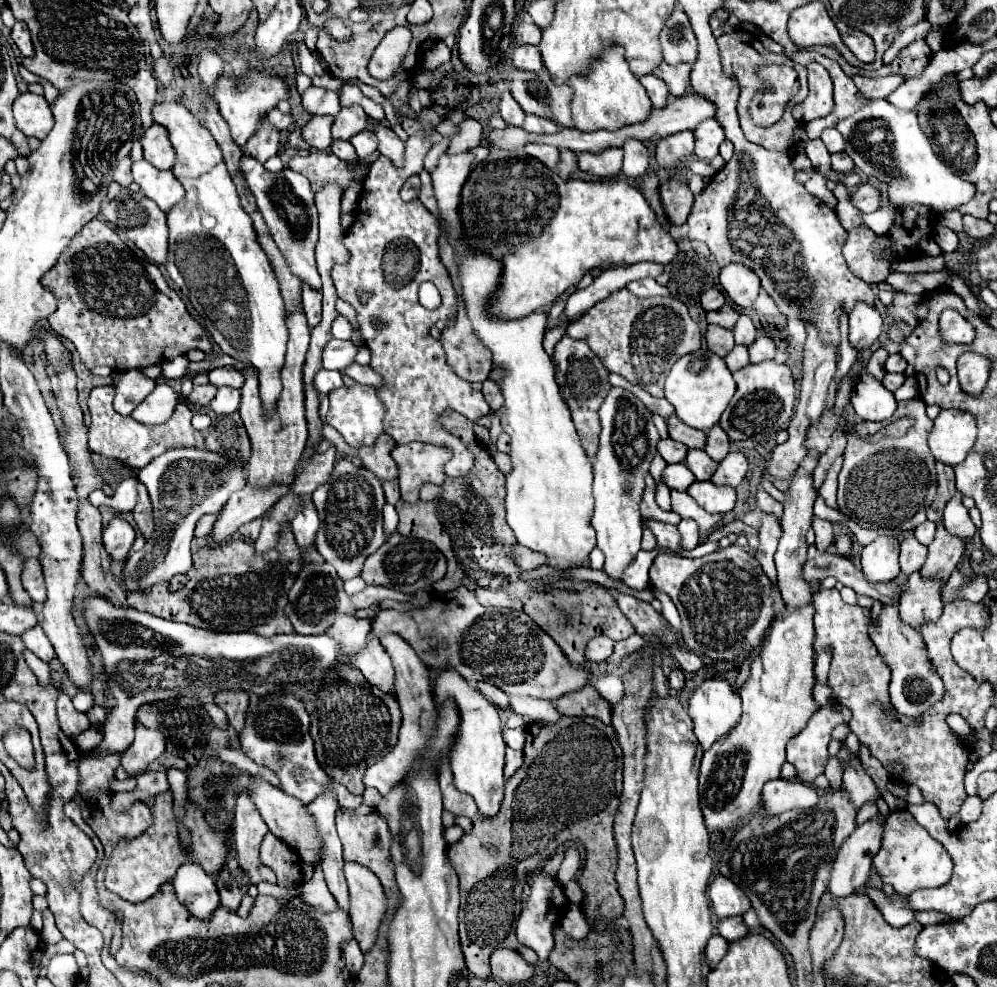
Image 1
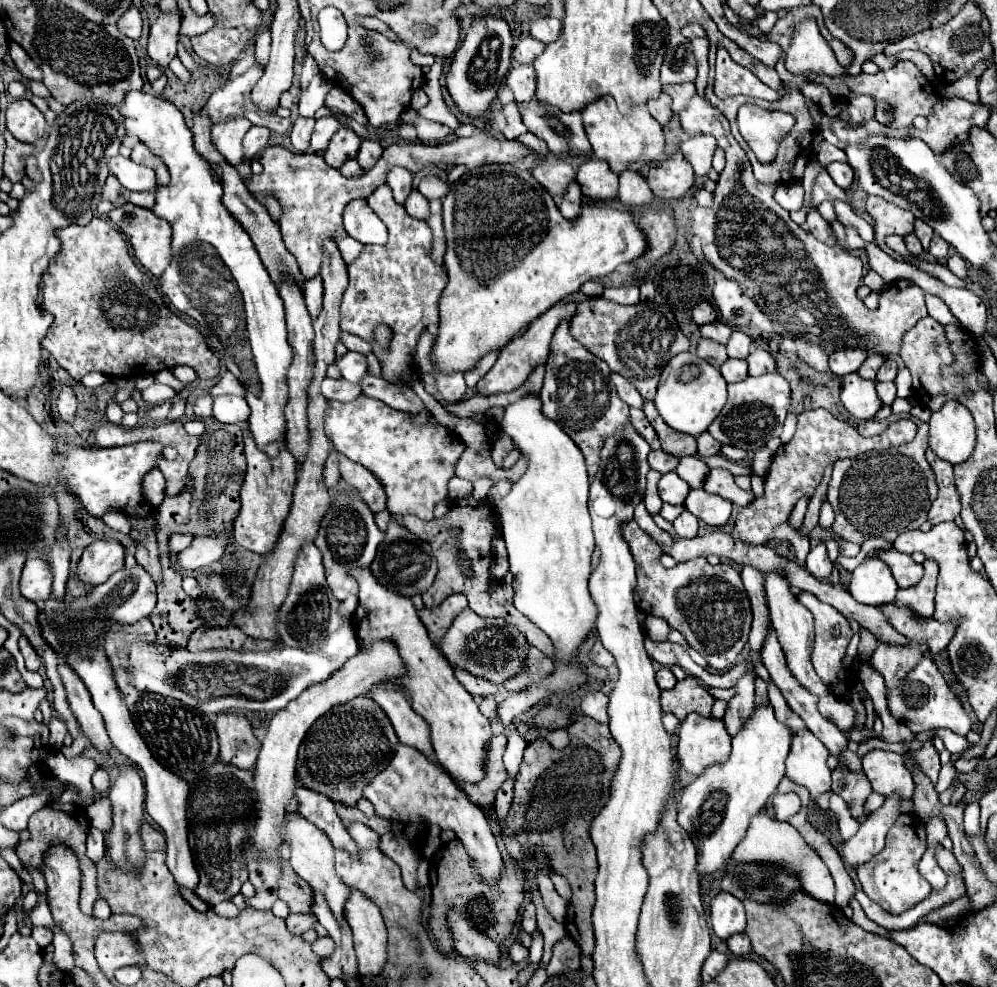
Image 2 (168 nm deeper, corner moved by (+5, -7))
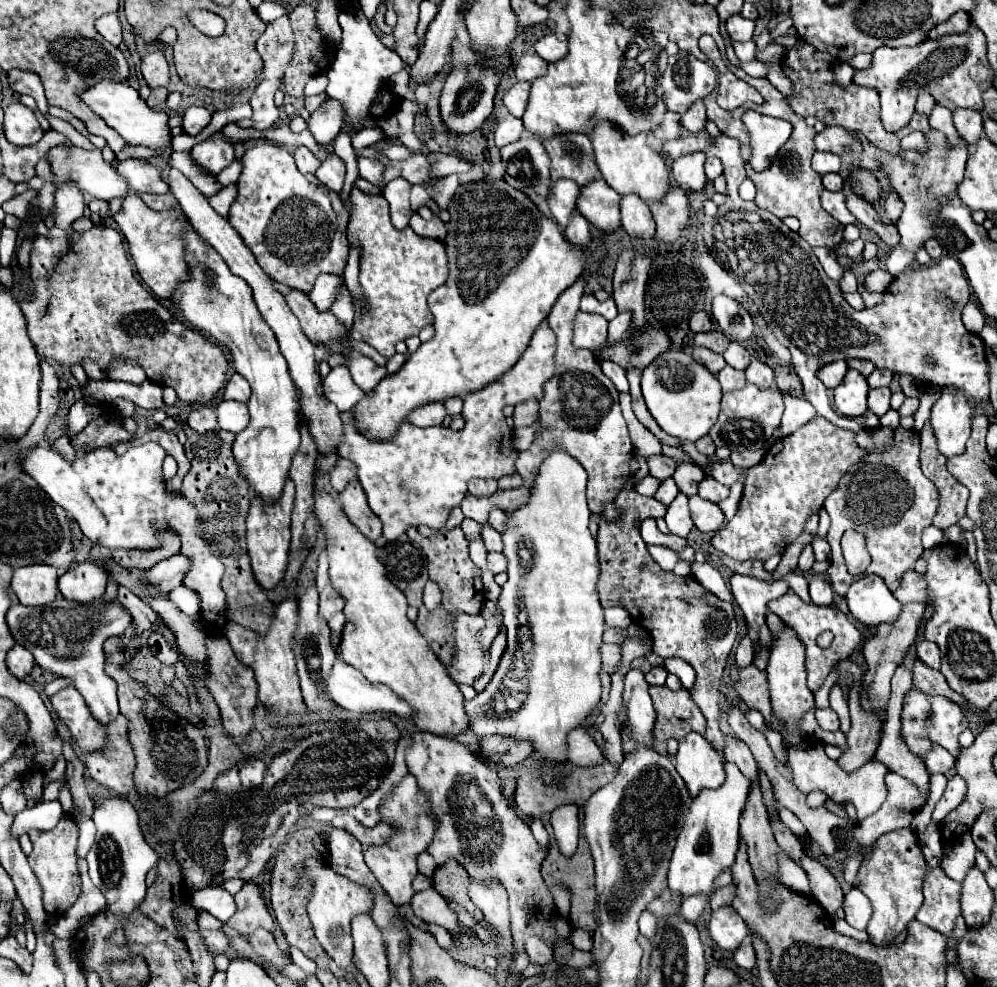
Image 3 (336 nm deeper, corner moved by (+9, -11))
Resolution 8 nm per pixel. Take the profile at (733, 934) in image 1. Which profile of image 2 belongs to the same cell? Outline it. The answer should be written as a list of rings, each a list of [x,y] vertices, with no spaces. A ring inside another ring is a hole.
[[[735,934],[735,936],[731,936],[731,938],[727,940],[727,946],[729,946],[731,954],[737,956],[737,958],[747,958],[747,956],[751,954],[751,942],[749,942],[749,938],[747,938],[745,934]]]

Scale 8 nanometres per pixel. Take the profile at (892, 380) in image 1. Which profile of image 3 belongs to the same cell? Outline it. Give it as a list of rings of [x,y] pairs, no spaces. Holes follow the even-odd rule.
[[[875,388],[869,392],[869,412],[883,416],[889,410],[889,398],[891,390],[889,388]]]

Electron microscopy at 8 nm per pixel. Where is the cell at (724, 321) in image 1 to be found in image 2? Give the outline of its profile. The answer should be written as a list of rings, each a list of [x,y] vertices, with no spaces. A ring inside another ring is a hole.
[[[713,322],[713,324],[703,324],[699,326],[701,330],[701,336],[703,338],[709,338],[709,340],[715,340],[719,344],[727,344],[729,342],[729,336],[731,336],[731,326],[727,326],[725,322]]]

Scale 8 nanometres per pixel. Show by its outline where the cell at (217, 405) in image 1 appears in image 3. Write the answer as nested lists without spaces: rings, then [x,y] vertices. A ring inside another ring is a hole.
[[[223,400],[223,402],[217,404],[215,412],[217,412],[219,428],[223,428],[223,430],[229,430],[229,432],[235,432],[237,434],[237,432],[241,432],[249,424],[247,404]]]

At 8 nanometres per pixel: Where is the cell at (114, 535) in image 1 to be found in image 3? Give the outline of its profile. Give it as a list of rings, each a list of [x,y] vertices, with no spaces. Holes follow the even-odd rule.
[[[83,562],[75,568],[69,568],[59,578],[59,590],[67,600],[75,602],[93,602],[103,598],[105,586],[109,580],[109,570],[95,562]]]

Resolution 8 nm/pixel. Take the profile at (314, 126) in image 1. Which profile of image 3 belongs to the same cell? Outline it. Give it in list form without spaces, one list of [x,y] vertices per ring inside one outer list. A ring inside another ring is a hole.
[[[327,100],[309,118],[309,130],[315,142],[321,146],[331,144],[341,128],[343,128],[343,110],[335,100]]]

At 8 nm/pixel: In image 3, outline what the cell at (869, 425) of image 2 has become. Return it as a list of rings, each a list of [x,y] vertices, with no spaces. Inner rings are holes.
[[[875,428],[875,430],[859,430],[855,434],[855,440],[859,446],[871,450],[859,464],[857,468],[853,466],[847,474],[843,474],[839,486],[825,498],[823,508],[831,516],[831,528],[827,534],[827,540],[831,544],[831,568],[827,570],[829,574],[829,584],[833,590],[841,596],[845,596],[847,588],[855,582],[855,576],[847,572],[845,558],[841,552],[841,536],[845,530],[855,530],[861,532],[867,540],[867,550],[871,554],[871,564],[865,574],[877,574],[885,580],[889,590],[893,592],[899,586],[899,580],[903,572],[913,570],[915,560],[921,556],[923,546],[921,546],[921,532],[925,526],[931,526],[931,520],[935,516],[937,504],[939,504],[939,492],[935,484],[921,472],[919,466],[919,434],[915,430],[907,428]]]

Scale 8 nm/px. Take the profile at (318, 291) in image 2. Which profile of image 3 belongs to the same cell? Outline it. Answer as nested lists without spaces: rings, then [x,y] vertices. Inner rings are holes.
[[[319,274],[319,278],[315,280],[313,290],[309,292],[309,298],[311,298],[311,302],[315,304],[317,310],[325,312],[325,310],[331,308],[333,300],[335,300],[335,290],[337,290],[339,282],[341,282],[339,276],[333,276],[333,274]]]

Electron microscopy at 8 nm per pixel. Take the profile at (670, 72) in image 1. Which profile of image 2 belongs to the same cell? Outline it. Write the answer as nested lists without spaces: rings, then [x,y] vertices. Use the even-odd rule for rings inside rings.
[[[695,84],[671,86],[671,90],[667,90],[667,94],[673,98],[673,112],[679,114],[689,104],[689,100],[695,96]]]

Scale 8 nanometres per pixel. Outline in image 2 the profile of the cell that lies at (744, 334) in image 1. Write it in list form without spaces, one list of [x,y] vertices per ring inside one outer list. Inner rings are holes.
[[[735,330],[731,334],[731,340],[727,342],[727,354],[729,358],[747,358],[751,354],[751,348],[753,348],[753,340],[743,334],[741,330]]]

